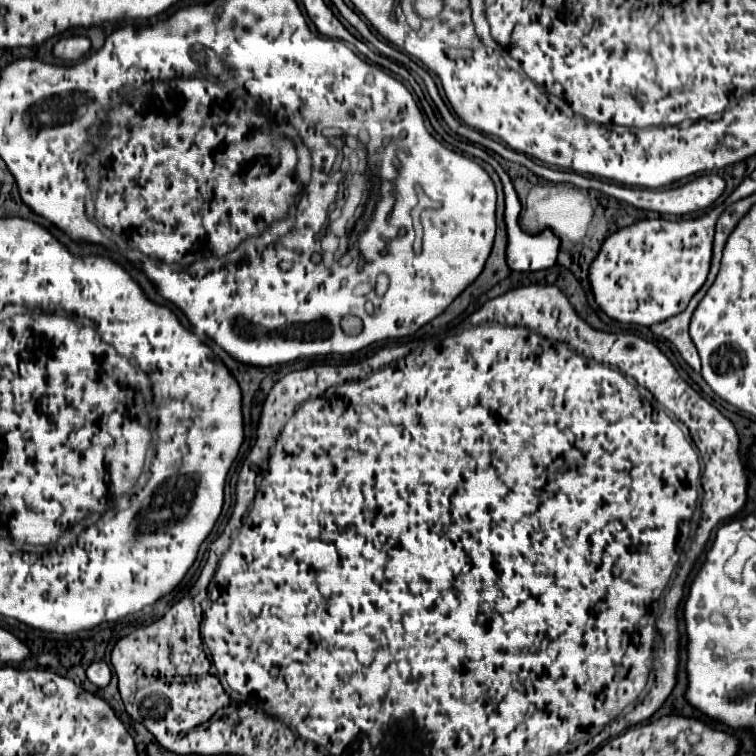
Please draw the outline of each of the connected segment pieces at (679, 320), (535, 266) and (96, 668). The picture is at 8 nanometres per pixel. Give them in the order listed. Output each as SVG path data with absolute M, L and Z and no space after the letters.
M707 283L701 287L701 291L697 293L697 297L691 299L689 307L687 307L681 315L671 317L671 319L661 321L661 323L657 323L657 325L651 327L651 331L653 331L655 335L661 335L661 337L669 339L669 341L679 349L681 357L683 357L695 371L701 371L701 361L699 361L699 353L697 353L697 349L695 349L695 345L693 345L691 337L689 337L689 319L691 319L695 307L699 305L699 301L703 299L705 291L707 291Z
M455 141L455 147L459 147L463 153L471 155L471 157L477 157L477 159L483 159L485 163L489 163L495 173L499 175L503 189L505 189L505 223L507 223L507 235L509 235L509 245L507 245L507 263L513 271L541 271L541 269L551 269L553 265L557 265L557 257L559 257L559 247L561 247L561 241L557 241L557 237L553 237L553 233L549 233L547 229L529 237L529 233L525 233L519 225L517 225L517 213L521 211L521 203L517 201L517 195L515 195L515 189L511 178L501 169L501 165L486 152L485 149L473 145L473 143L467 143L467 141Z
M95 661L87 669L87 679L97 687L107 687L111 681L111 669L105 661Z

